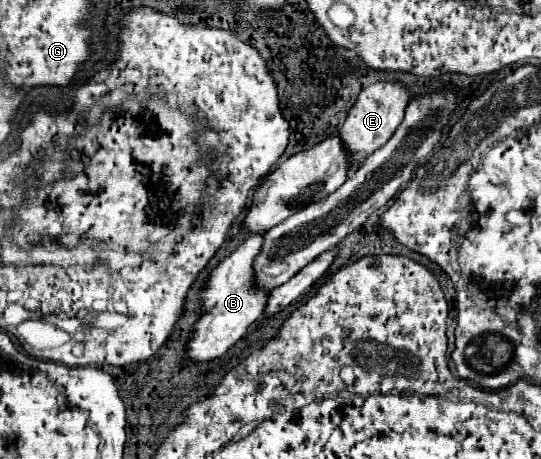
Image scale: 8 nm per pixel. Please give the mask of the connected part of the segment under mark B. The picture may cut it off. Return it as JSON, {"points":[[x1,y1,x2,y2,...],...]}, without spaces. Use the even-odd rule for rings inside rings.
{"points":[[265,232,251,234,231,256,227,256,213,270,213,274,207,282,207,288,201,294,203,316,195,324,195,332,191,336,191,342,187,344,187,356,191,360,205,362,205,360,223,356,241,336,245,336,247,328,261,318,271,292,257,286,253,262,263,248,263,240,265,240]]}

